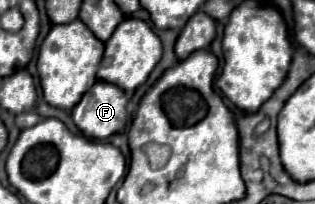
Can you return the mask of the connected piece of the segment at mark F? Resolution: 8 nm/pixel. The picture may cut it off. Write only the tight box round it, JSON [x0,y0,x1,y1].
[71,80,127,140]

